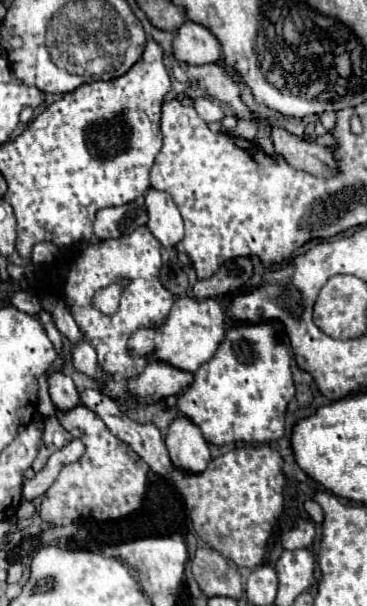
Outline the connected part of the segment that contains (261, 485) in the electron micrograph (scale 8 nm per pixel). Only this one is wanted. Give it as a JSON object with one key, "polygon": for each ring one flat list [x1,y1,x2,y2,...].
{"polygon":[[84,390,80,400,90,408,102,422,158,474,176,484,178,492,184,496,186,508,190,512,194,530,198,536,218,550,226,560,234,562,238,568,256,568,266,562,268,548,276,536,276,524,284,510,284,472,282,456,270,446,240,446,208,462,204,472,186,472,172,464,170,454,164,446,162,434,154,424,138,424,118,410,118,406,96,390]]}

